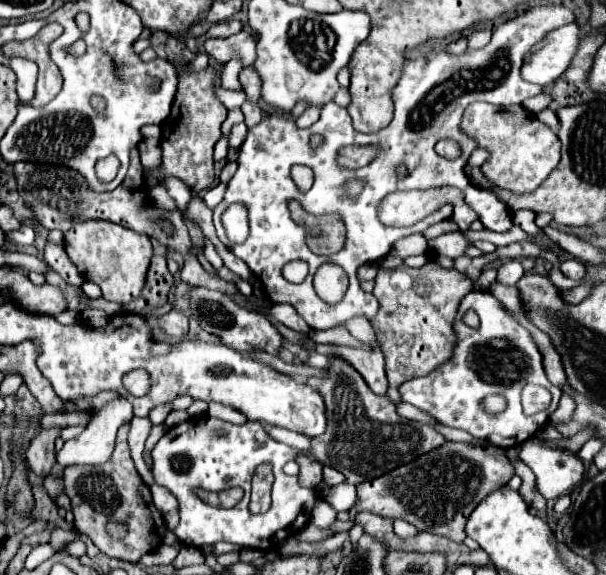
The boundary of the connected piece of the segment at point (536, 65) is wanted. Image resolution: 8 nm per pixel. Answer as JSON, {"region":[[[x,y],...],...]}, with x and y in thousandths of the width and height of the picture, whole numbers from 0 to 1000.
{"region":[[[952,38],[913,52],[870,97],[870,108],[863,111],[863,136],[889,150],[906,150],[919,143],[926,129],[942,115],[942,104],[949,101],[955,80],[959,49]]]}

